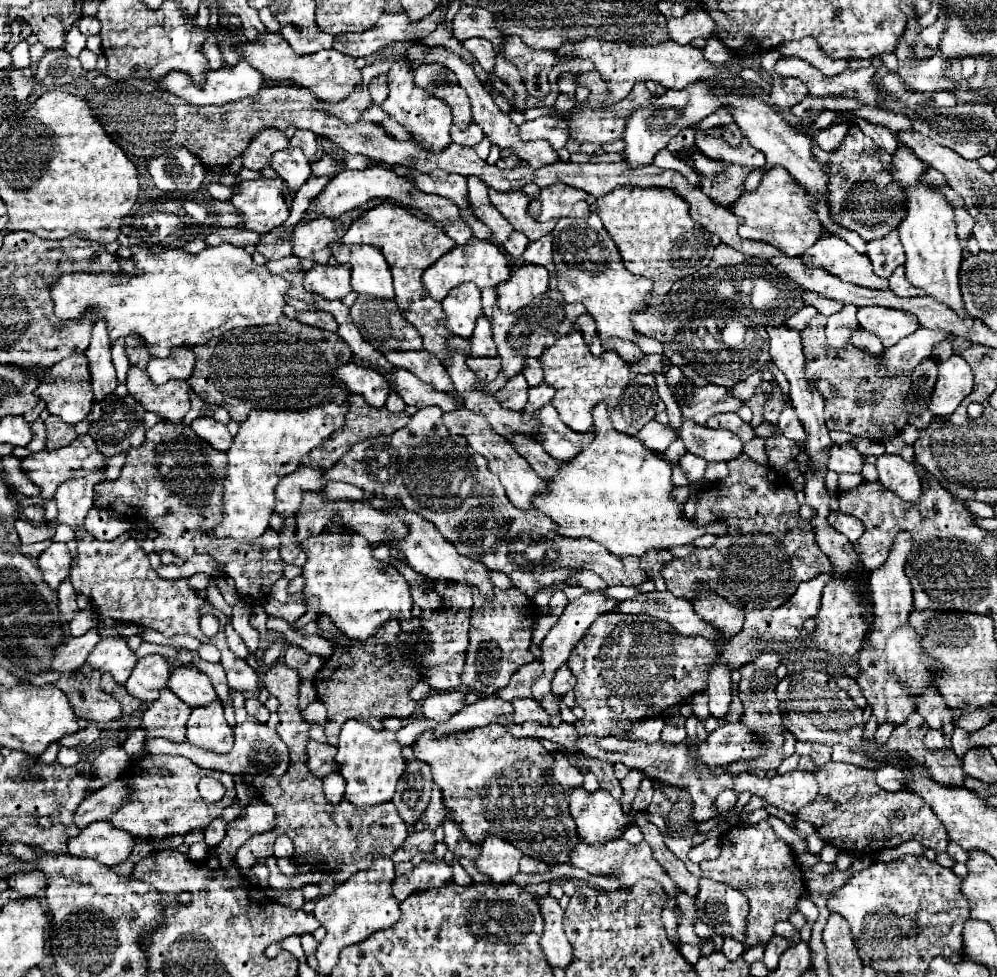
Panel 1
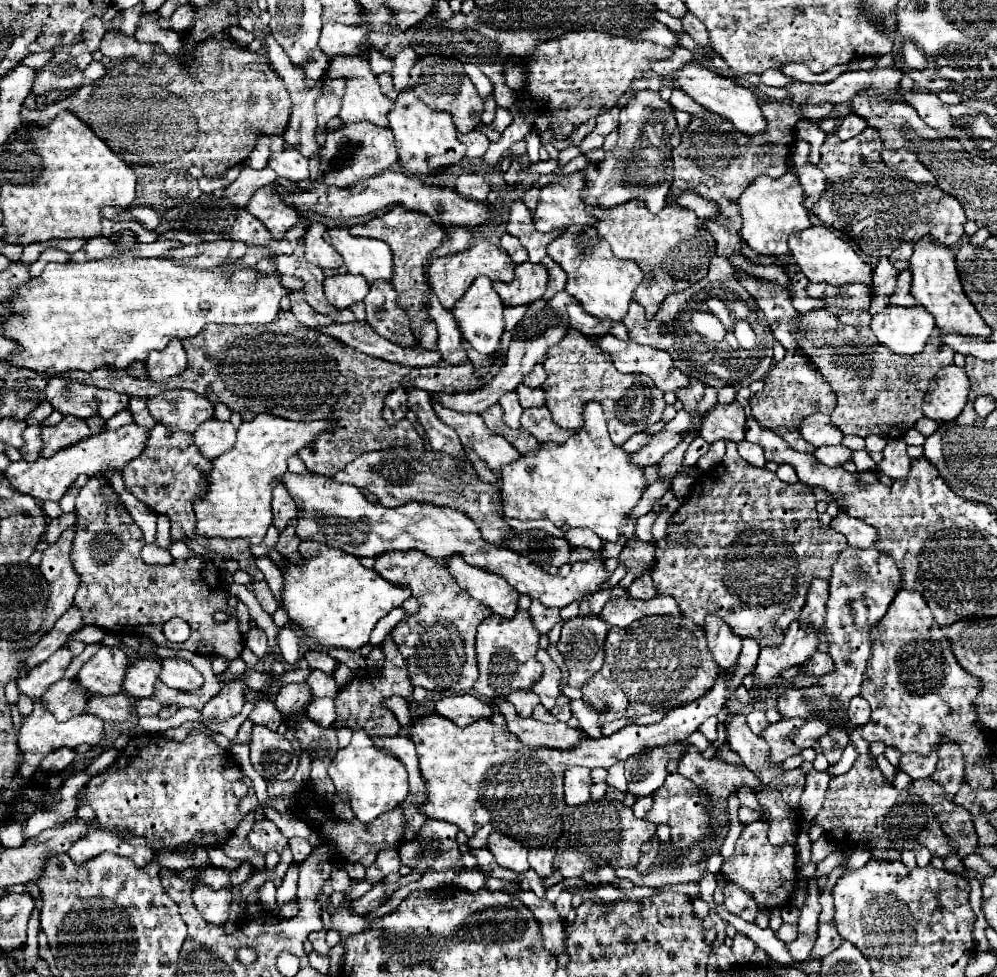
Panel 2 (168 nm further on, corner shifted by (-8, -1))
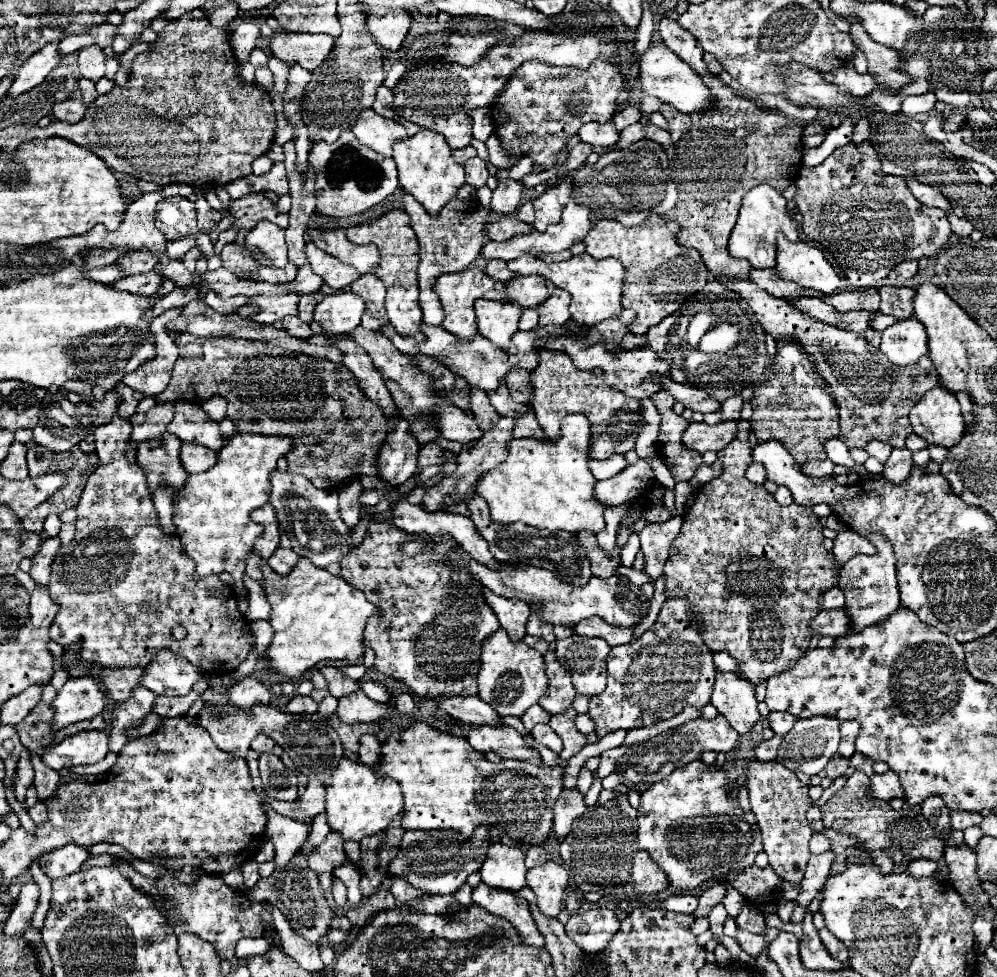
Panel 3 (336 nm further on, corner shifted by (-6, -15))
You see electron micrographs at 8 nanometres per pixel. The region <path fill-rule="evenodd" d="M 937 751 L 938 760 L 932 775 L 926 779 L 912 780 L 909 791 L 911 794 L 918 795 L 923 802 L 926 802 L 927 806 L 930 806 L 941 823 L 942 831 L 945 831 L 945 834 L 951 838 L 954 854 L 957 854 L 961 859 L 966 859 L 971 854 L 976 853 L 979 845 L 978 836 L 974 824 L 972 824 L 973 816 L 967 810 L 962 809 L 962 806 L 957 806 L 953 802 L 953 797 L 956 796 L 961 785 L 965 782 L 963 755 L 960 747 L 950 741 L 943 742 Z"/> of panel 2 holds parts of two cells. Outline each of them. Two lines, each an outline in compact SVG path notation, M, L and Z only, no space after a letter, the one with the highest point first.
M943 742L939 746L936 768L930 780L942 786L942 791L950 798L956 796L964 780L964 759L961 749L954 742Z
M930 778L911 781L911 794L918 795L933 810L941 823L942 831L951 838L954 854L966 859L978 849L978 836L974 828L973 816L957 806L953 798L942 791L942 786Z

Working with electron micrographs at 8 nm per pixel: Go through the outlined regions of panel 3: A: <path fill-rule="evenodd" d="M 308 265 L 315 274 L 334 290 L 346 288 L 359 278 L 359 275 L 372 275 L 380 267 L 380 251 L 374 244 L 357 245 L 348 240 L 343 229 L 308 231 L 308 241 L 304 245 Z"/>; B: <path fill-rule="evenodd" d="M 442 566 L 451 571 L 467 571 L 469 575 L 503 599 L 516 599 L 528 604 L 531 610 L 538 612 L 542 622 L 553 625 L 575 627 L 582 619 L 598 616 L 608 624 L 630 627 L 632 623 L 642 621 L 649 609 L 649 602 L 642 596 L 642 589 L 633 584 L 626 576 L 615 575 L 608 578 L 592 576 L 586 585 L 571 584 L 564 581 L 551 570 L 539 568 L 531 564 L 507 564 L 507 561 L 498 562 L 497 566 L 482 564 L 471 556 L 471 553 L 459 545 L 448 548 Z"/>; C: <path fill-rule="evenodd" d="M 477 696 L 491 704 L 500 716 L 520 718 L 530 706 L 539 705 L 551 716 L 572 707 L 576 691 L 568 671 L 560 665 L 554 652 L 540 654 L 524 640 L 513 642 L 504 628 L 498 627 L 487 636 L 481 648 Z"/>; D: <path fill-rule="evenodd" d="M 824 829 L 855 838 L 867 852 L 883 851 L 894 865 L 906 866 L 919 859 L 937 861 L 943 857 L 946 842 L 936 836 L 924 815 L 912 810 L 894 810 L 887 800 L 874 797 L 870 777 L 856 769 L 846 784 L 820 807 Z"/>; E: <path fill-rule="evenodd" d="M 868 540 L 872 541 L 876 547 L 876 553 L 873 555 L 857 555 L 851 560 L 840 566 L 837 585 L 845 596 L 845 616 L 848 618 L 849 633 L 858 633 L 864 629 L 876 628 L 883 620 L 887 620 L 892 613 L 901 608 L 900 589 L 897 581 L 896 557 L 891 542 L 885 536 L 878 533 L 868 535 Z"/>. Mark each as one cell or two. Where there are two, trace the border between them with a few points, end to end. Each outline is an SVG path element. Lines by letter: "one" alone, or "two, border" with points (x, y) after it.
A: two, border (308, 240), (310, 239), (323, 251), (348, 264), (358, 275)
B: one
C: two, border (543, 655), (545, 676), (548, 681), (547, 688), (537, 701), (538, 704)
D: one
E: one

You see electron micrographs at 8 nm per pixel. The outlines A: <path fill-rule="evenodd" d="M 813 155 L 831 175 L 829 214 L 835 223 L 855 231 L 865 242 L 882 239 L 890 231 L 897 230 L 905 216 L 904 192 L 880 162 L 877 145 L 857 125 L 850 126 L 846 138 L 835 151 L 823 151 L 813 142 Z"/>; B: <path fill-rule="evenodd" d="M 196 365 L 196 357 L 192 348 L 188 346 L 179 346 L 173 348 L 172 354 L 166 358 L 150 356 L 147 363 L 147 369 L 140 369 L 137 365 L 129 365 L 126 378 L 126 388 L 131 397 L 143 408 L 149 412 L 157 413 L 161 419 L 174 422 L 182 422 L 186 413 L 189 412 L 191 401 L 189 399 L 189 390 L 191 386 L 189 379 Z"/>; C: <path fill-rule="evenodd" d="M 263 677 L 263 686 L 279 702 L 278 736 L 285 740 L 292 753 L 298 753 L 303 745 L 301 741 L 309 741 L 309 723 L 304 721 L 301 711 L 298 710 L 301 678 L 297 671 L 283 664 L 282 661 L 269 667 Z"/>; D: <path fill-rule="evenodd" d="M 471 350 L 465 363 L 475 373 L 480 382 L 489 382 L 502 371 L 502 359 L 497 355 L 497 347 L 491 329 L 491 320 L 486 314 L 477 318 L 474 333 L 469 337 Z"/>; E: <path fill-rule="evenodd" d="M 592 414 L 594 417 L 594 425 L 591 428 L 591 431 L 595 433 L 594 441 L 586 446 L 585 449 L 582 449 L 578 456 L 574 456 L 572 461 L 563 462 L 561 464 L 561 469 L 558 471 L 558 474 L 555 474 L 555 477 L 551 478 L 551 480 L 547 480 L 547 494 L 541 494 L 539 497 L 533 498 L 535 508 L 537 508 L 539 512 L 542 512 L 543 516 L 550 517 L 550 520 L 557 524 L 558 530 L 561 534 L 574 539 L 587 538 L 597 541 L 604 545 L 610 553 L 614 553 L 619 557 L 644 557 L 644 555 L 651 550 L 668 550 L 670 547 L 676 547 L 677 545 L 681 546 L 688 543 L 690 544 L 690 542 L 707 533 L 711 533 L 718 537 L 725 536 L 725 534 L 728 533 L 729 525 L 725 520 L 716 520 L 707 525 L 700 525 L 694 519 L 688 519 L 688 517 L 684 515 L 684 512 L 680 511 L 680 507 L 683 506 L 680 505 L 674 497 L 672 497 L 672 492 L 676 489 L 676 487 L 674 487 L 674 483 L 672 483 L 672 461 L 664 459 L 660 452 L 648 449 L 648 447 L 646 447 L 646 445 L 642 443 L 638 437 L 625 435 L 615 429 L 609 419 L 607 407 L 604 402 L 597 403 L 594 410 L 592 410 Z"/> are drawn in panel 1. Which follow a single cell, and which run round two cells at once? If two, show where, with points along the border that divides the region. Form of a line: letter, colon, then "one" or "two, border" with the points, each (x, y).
A: one
B: two, border (147, 369), (146, 374), (156, 384), (165, 383), (170, 379), (186, 380), (188, 382)
C: one
D: two, border (496, 355), (482, 356), (469, 356)
E: one

